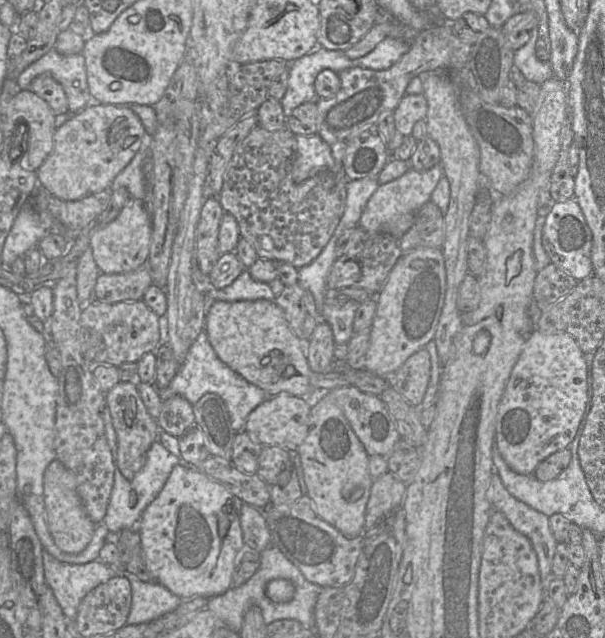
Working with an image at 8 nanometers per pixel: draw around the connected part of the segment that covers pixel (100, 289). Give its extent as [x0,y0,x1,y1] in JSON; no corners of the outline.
[94,261,153,303]

